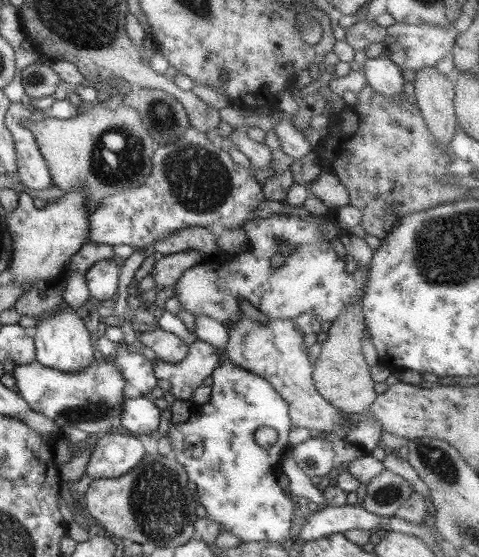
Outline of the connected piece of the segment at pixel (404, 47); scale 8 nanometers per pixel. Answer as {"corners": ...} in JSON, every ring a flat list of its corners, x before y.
{"corners":[[396,22,386,28,383,42,383,56,394,61,402,70,418,70,422,67,434,66,445,55,449,55,455,46,459,32,456,25,451,27,435,27,435,25,405,25]]}

